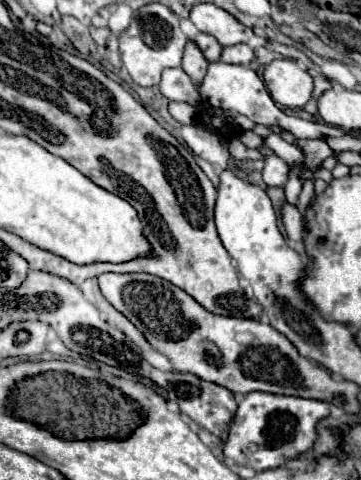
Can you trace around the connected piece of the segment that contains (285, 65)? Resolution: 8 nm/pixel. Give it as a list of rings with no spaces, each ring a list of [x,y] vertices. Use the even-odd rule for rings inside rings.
[[[275,59],[267,63],[263,81],[271,97],[287,109],[301,109],[311,99],[313,79],[291,59]]]

